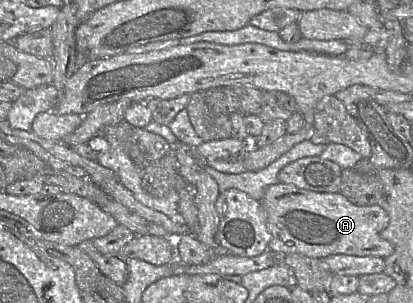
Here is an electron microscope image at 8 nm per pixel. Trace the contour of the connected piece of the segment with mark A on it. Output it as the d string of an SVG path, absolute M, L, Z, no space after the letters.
M284 183L270 185L261 204L271 233L268 249L274 252L300 253L317 259L335 254L385 259L394 252L394 245L380 236L389 215L379 205L357 206L339 192L314 192Z

